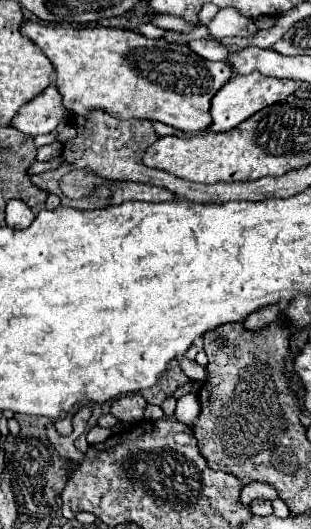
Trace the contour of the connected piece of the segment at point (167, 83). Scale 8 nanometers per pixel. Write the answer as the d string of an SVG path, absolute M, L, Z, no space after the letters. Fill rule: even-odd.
M24 23L22 33L52 59L56 87L64 107L80 117L88 115L92 109L102 109L116 119L148 119L166 123L184 133L200 133L212 123L212 97L232 77L232 69L222 61L214 63L198 57L186 45L148 39L132 31L110 27L78 31L44 23Z

